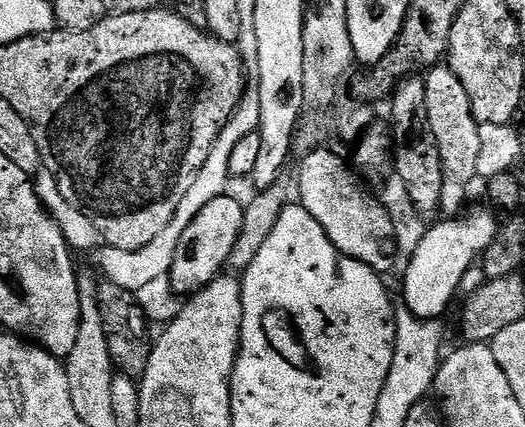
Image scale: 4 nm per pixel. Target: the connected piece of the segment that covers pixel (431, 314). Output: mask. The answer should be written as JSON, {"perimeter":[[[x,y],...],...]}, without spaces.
{"perimeter":[[[493,211],[490,212],[474,212],[467,220],[439,219],[435,228],[434,225],[427,227],[423,242],[409,257],[404,289],[406,305],[420,319],[436,320],[449,310],[466,271],[473,264],[475,267],[486,247],[496,238],[500,220]]]}

